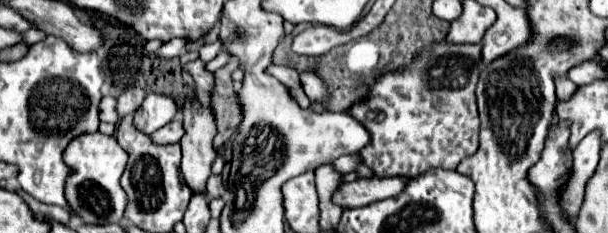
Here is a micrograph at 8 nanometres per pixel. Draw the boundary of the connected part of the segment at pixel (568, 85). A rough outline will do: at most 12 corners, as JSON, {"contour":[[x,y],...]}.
{"contour":[[557,77],[557,99],[565,101],[577,87],[567,77]]}

